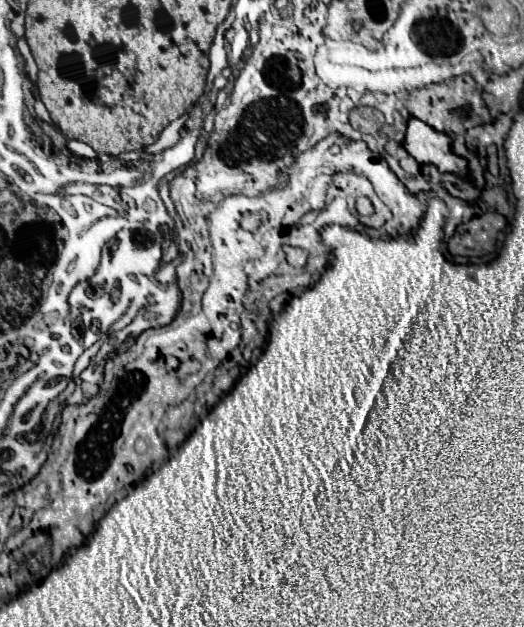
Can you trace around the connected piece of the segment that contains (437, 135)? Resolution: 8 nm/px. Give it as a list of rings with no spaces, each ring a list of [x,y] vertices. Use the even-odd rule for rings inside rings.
[[[416,117],[408,119],[402,145],[418,163],[432,163],[442,173],[454,173],[464,181],[470,181],[468,161],[452,151],[452,139],[446,133],[426,125],[424,121]]]

